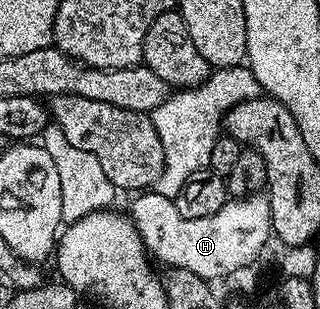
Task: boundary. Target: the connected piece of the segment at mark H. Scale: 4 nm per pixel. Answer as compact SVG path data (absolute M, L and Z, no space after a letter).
M155 190L141 191L135 198L137 200L132 204L130 219L149 253L157 261L160 259L161 265L190 270L193 274L201 276L203 280L210 281L231 274L247 264L255 265L260 260L260 251L266 246L268 238L273 235L270 202L264 194L229 199L228 203L222 206L222 210L214 214L206 214L206 218L182 218L182 214L178 214L175 199L158 194Z

